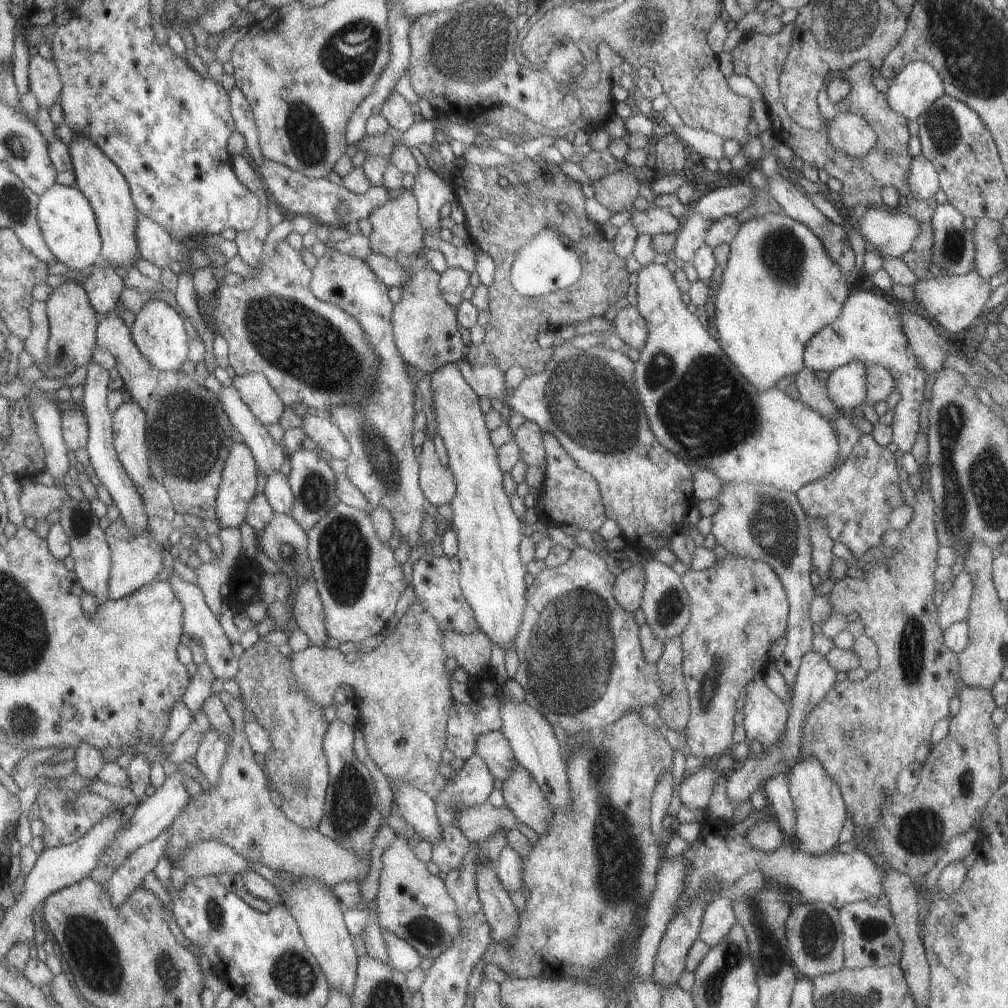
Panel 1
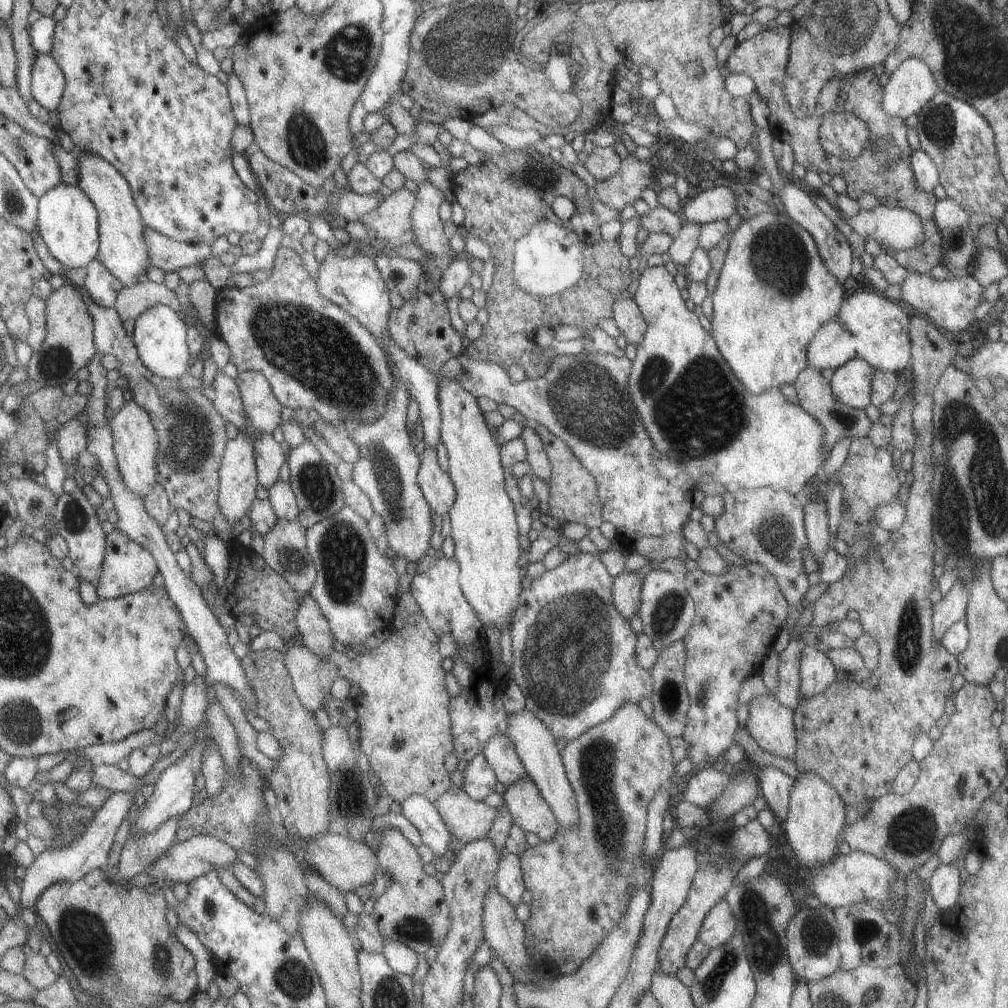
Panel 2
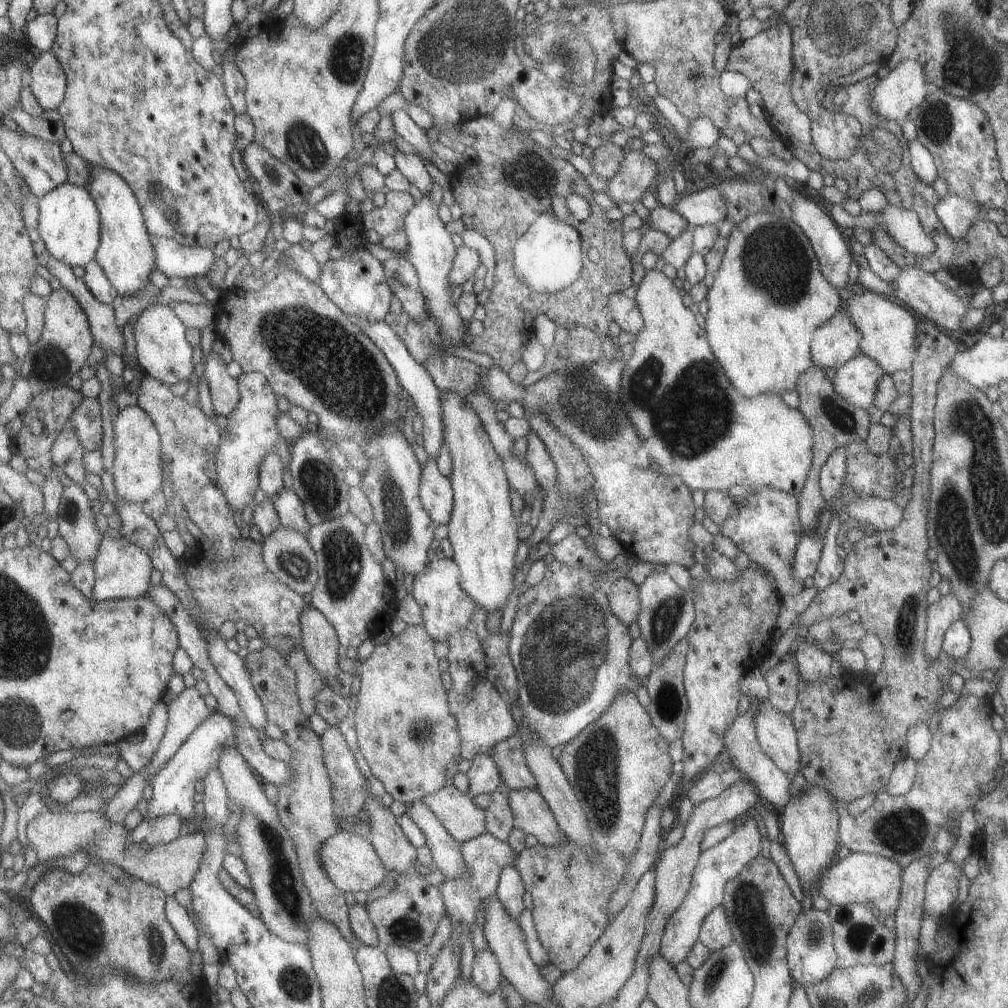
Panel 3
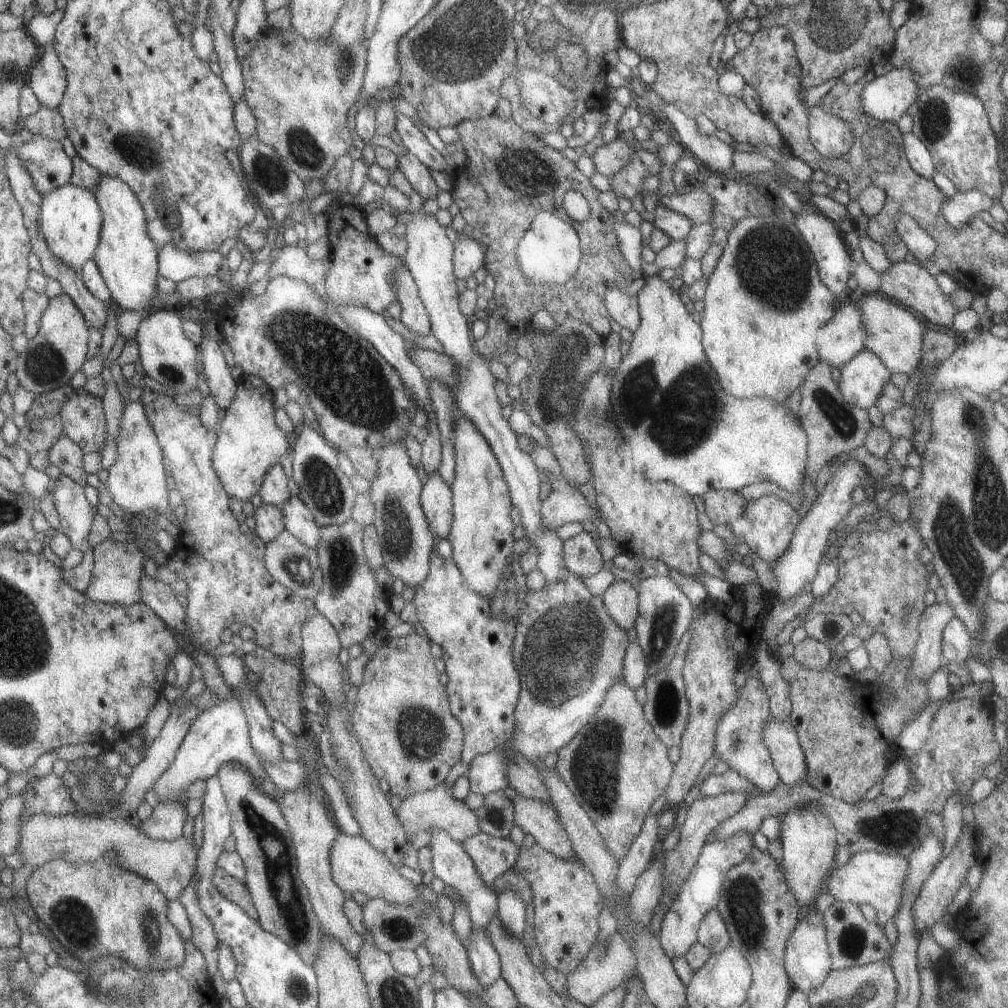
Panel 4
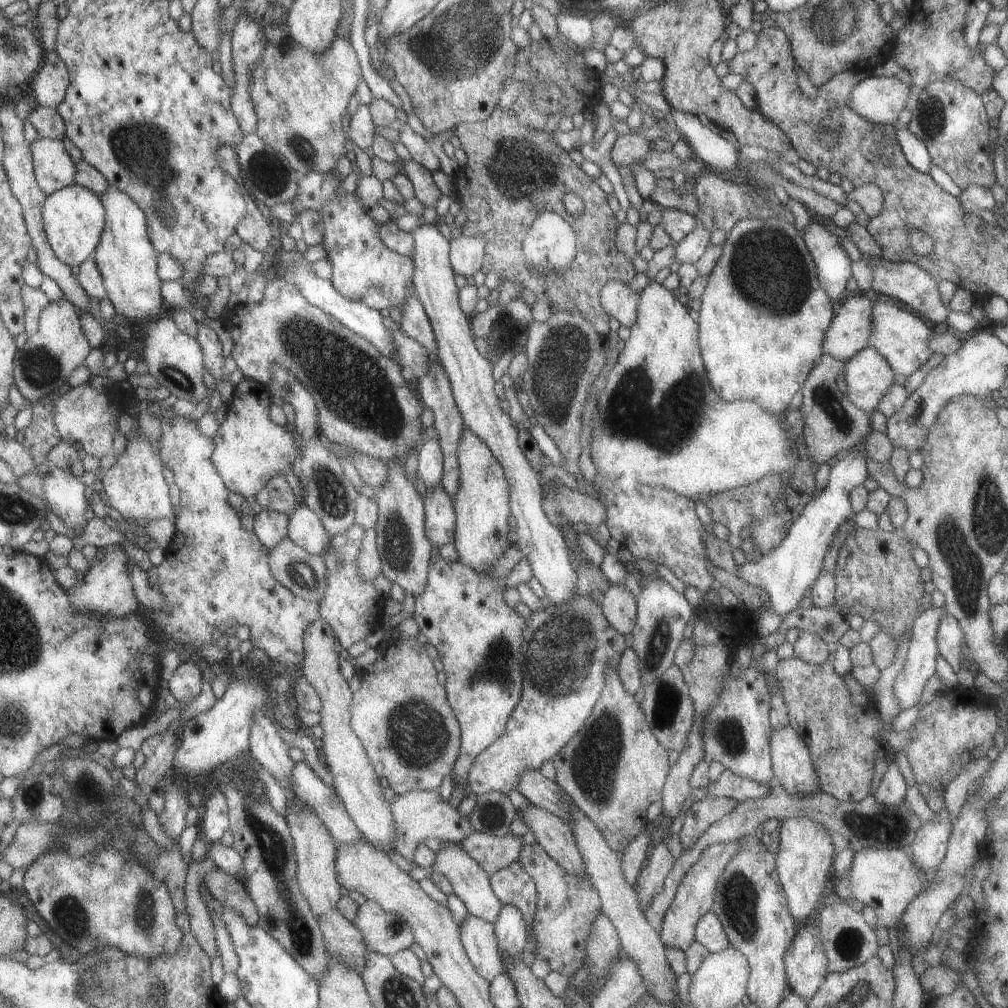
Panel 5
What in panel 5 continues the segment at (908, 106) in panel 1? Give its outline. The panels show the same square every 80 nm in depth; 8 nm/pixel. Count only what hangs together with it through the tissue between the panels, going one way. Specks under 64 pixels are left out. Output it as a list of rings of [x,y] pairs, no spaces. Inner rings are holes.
[[[875,71],[847,94],[847,108],[871,124],[892,125],[905,107],[907,94],[913,89],[891,76],[882,76]]]

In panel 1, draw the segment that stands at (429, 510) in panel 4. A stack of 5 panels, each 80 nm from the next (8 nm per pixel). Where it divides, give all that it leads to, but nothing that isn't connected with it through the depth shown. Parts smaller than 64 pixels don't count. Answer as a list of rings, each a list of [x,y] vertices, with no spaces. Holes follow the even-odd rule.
[[[425,430],[426,439],[420,454],[420,487],[424,490],[429,504],[437,507],[452,502],[458,489],[455,475],[449,465],[441,462],[434,443],[434,434]]]

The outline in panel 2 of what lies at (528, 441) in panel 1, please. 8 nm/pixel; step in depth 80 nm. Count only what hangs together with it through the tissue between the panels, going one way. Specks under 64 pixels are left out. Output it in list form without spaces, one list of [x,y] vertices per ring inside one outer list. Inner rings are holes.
[[[528,423],[521,433],[521,438],[526,444],[526,460],[531,465],[531,474],[535,474],[548,484],[551,473],[553,472],[552,464],[543,442],[542,436],[533,427],[533,423]]]

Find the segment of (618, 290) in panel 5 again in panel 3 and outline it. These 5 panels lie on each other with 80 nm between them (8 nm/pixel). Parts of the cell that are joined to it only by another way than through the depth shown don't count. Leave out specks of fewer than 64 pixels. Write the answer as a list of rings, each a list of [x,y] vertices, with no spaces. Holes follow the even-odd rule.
[[[611,293],[608,296],[607,306],[611,318],[621,331],[636,335],[643,326],[643,318],[638,310],[634,299],[625,297],[623,294]]]

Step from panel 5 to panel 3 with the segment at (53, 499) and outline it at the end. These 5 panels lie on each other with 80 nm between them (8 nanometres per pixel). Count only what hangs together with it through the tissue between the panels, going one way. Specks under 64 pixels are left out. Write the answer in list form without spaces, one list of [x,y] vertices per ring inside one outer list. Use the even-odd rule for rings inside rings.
[[[73,482],[64,488],[55,518],[59,524],[59,534],[67,541],[71,555],[79,563],[91,561],[94,564],[104,540],[91,502],[83,485]]]

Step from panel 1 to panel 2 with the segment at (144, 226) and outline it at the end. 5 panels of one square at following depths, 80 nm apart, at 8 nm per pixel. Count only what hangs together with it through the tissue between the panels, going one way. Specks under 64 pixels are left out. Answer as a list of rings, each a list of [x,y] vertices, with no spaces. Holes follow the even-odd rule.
[[[147,227],[144,237],[148,244],[150,264],[166,273],[177,272],[185,266],[200,266],[211,256],[209,243],[178,241],[151,227]]]

